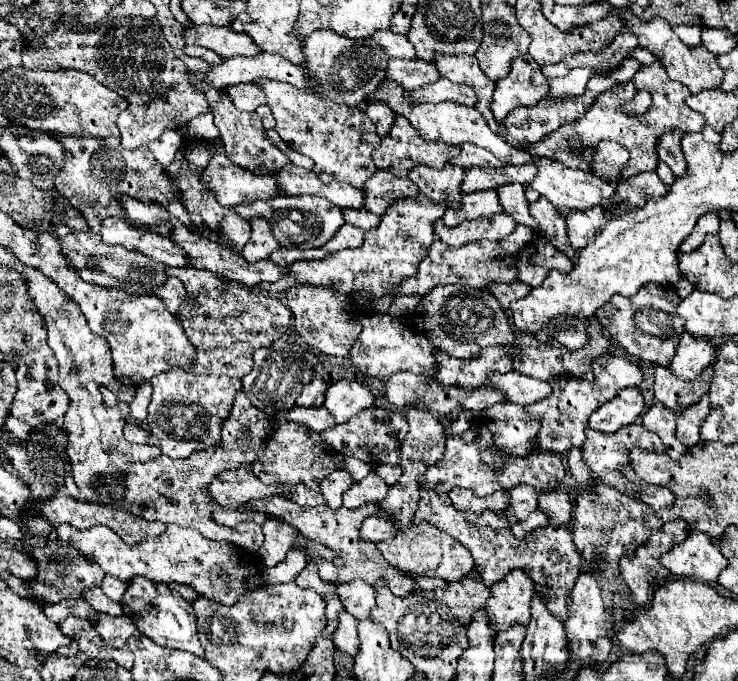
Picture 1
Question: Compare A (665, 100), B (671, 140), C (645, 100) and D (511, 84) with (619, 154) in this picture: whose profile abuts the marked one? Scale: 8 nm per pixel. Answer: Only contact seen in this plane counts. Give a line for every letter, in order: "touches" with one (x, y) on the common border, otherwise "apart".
A: touches (621, 145)
B: apart
C: apart
D: apart

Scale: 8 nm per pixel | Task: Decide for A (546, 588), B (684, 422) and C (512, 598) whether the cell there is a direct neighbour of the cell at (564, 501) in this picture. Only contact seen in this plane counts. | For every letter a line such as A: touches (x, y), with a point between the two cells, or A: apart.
A: touches (558, 527)
B: apart
C: apart

